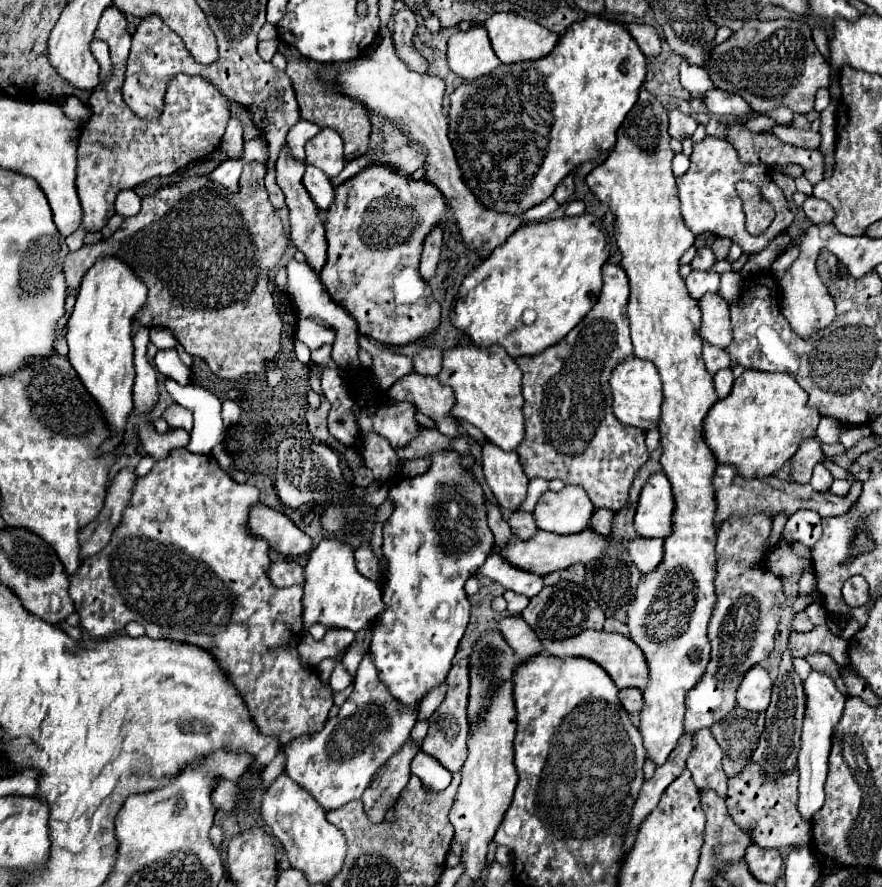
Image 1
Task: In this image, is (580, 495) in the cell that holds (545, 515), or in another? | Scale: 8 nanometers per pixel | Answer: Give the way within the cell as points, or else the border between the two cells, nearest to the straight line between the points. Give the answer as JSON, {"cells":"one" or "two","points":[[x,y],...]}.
{"cells":"one","points":[[565,500]]}

